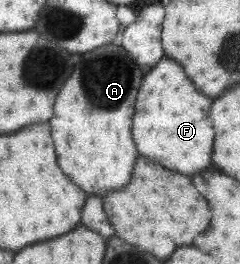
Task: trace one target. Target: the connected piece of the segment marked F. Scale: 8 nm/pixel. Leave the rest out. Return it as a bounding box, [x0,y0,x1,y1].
[133,58,215,176]

